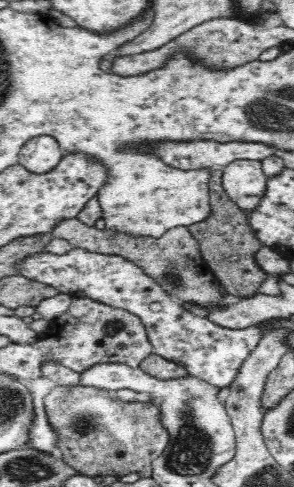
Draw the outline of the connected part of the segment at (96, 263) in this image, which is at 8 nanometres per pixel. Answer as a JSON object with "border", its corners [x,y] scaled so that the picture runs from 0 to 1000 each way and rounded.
{"border":[[[265,509],[224,522],[177,522],[153,513],[82,530],[68,542],[54,542],[54,552],[61,563],[180,587],[204,602],[320,614],[459,645],[500,678],[524,725],[619,749],[639,768],[745,799],[779,793],[833,735],[891,696],[884,667],[772,676],[714,661],[694,645],[629,634],[476,546],[395,522],[333,522]]]}

